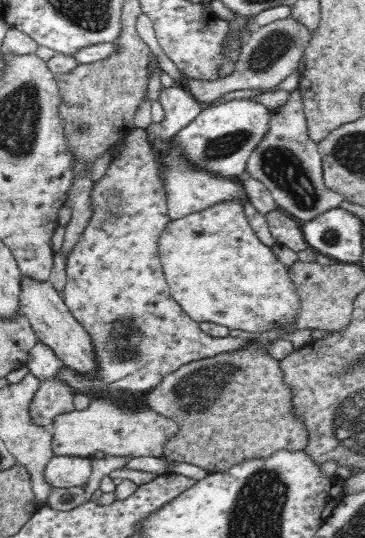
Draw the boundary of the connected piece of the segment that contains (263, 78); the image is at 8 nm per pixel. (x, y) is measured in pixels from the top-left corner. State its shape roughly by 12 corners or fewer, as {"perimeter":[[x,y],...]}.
{"perimeter":[[291,16],[257,26],[235,68],[185,78],[203,106],[224,93],[270,92],[305,55],[308,31]]}

